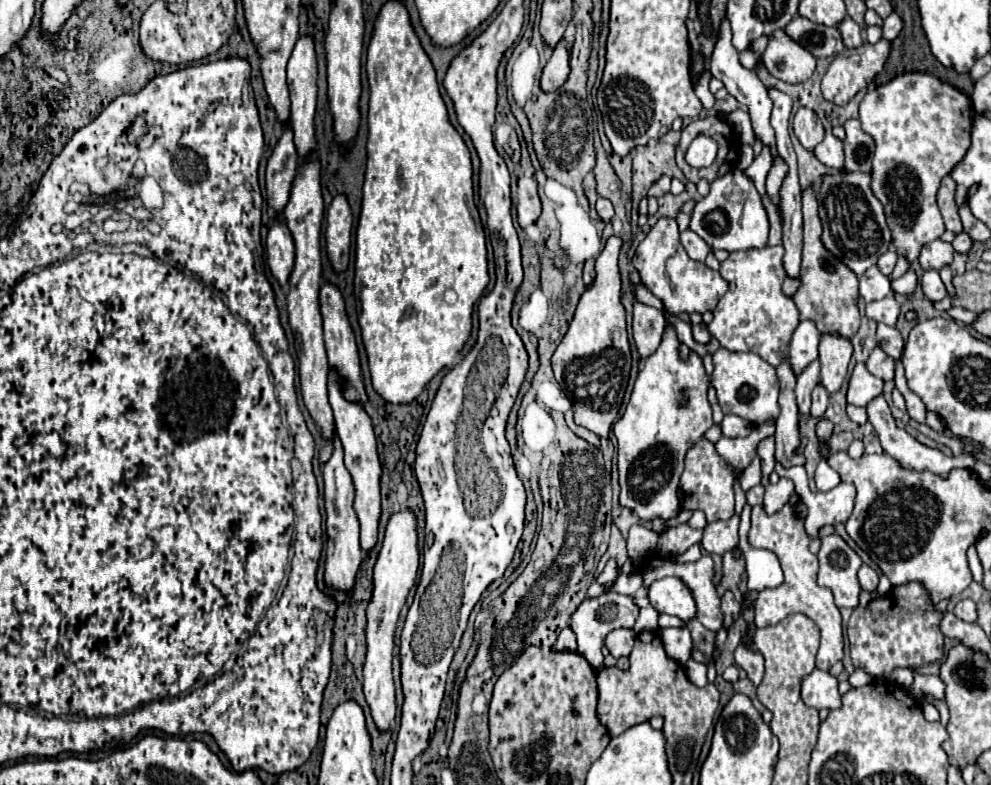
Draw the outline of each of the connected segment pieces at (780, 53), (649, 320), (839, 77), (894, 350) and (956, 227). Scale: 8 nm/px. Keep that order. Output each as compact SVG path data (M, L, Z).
M784 31L770 35L770 43L762 53L764 67L778 79L786 83L802 83L812 77L816 69L816 59L796 41L784 37Z
M640 301L634 303L634 321L632 321L632 335L634 335L634 341L636 341L636 347L638 347L638 353L642 359L650 357L660 341L662 341L662 333L664 333L664 313L654 309L654 307L648 307Z
M880 39L874 45L864 43L860 49L846 49L844 53L836 55L834 61L828 65L828 71L822 79L824 99L834 105L846 105L860 89L866 89L868 83L882 71L884 63L888 59L888 51L890 51L890 43L886 39Z
M878 325L878 345L880 349L890 355L892 359L900 359L902 355L902 349L904 349L904 341L902 341L902 335L900 331L896 331L894 327L882 327Z
M950 175L944 177L944 181L938 189L938 205L940 205L942 217L944 217L946 229L954 231L954 233L962 233L962 225L960 225L960 217L958 217L958 205L954 201L954 187L956 187L956 181Z

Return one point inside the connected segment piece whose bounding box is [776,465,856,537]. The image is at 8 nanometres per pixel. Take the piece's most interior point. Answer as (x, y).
(835, 506)

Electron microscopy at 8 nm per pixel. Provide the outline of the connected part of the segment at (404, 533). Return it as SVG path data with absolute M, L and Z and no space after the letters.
M410 509L394 513L388 521L384 543L372 571L374 591L366 609L368 649L366 649L366 663L364 663L364 695L372 709L376 727L380 731L386 731L394 723L394 715L396 715L396 691L394 691L394 679L392 679L394 631L396 631L398 613L402 605L406 603L408 591L416 583L418 563L420 563L420 553L418 553L418 539L416 539L416 517Z

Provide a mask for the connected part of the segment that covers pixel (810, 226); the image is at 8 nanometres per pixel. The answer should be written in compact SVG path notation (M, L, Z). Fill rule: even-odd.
M810 187L802 191L802 211L804 211L804 249L802 249L802 267L800 267L802 285L792 295L800 311L800 321L804 319L814 321L820 335L840 335L844 339L852 339L852 335L860 327L858 277L824 247L820 237L822 221L818 217L818 201Z

